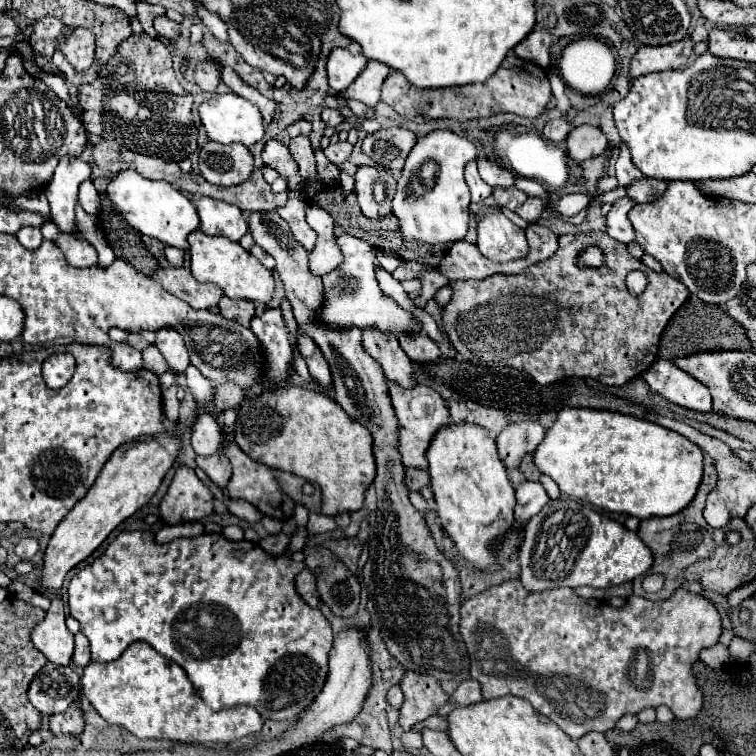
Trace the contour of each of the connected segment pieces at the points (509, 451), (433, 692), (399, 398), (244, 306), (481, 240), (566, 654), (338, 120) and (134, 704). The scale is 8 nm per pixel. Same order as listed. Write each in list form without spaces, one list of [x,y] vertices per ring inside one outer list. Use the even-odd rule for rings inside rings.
[[[519,421],[507,425],[497,437],[497,451],[505,467],[517,469],[527,453],[533,453],[543,441],[545,429],[537,421]]]
[[[407,671],[399,683],[405,695],[405,701],[399,709],[399,725],[409,731],[415,721],[425,721],[431,715],[437,715],[437,709],[449,701],[449,695],[441,689],[439,681],[429,675]]]
[[[389,383],[389,393],[399,419],[399,451],[401,451],[403,463],[405,467],[427,469],[425,451],[431,439],[435,437],[435,433],[451,423],[449,409],[445,407],[445,401],[441,399],[441,395],[427,385],[415,385],[415,389],[395,389],[395,385]]]
[[[221,297],[219,299],[219,313],[221,317],[227,317],[231,321],[237,321],[243,327],[249,327],[249,321],[255,317],[255,305],[251,301],[243,301],[243,299],[229,299],[229,297]]]
[[[501,211],[487,215],[477,225],[477,249],[491,261],[513,261],[527,257],[525,231],[513,225]]]
[[[519,579],[513,581],[505,581],[497,587],[489,587],[483,593],[465,599],[461,603],[461,637],[467,645],[469,651],[469,659],[471,659],[471,677],[477,679],[481,683],[483,689],[483,697],[485,699],[499,699],[505,695],[515,695],[515,697],[523,697],[527,699],[539,713],[543,713],[545,717],[549,717],[551,721],[555,721],[573,741],[577,741],[579,737],[583,737],[589,731],[609,731],[615,727],[617,719],[621,719],[627,713],[639,713],[645,707],[659,707],[659,705],[667,705],[673,715],[677,719],[691,719],[695,717],[701,709],[703,709],[703,691],[697,685],[697,679],[693,675],[693,663],[699,659],[701,649],[711,647],[719,641],[719,635],[723,631],[721,625],[721,615],[715,609],[715,605],[699,595],[691,595],[685,589],[675,591],[675,595],[663,603],[653,603],[645,597],[637,597],[631,595],[627,599],[627,605],[623,609],[611,607],[609,603],[597,601],[597,599],[583,599],[579,595],[575,595],[575,591],[571,587],[563,587],[563,589],[553,589],[551,593],[531,593],[527,589],[523,589]]]
[[[323,109],[323,113],[321,113],[321,119],[323,119],[323,123],[327,125],[327,127],[339,127],[339,125],[343,125],[347,119],[345,119],[345,115],[339,111],[339,109]]]
[[[145,641],[129,645],[129,649],[111,663],[91,661],[83,671],[81,689],[83,697],[89,699],[107,723],[121,725],[137,737],[213,745],[255,735],[263,725],[261,715],[251,705],[211,711],[195,693],[187,673]]]

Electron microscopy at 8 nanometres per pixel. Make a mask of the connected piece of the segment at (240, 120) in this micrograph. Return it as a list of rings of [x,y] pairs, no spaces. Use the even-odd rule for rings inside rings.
[[[235,93],[213,95],[211,99],[203,101],[199,105],[199,115],[201,115],[201,121],[203,121],[205,129],[207,129],[209,139],[213,139],[217,143],[223,143],[223,145],[241,143],[245,147],[251,147],[257,141],[261,141],[263,139],[263,133],[265,133],[263,117],[261,117],[259,107],[255,103],[251,103],[251,101],[235,95]]]

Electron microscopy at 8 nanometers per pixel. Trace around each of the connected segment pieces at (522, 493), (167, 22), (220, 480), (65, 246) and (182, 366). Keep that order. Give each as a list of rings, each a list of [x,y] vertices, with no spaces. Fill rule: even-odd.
[[[525,481],[517,487],[517,523],[515,527],[521,527],[527,523],[527,519],[531,519],[533,515],[537,515],[543,505],[547,505],[549,495],[545,493],[541,483],[533,483],[533,481]]]
[[[161,15],[161,17],[155,17],[153,19],[153,27],[161,33],[161,35],[165,35],[167,39],[173,39],[173,41],[177,41],[179,39],[179,25],[175,23],[175,21],[171,21],[169,17],[165,17],[165,15]]]
[[[223,453],[211,455],[211,457],[197,457],[197,465],[209,475],[209,479],[221,489],[227,489],[227,483],[231,479],[231,463]]]
[[[61,233],[55,243],[63,251],[69,265],[73,265],[73,267],[93,267],[93,265],[97,265],[97,251],[85,239],[69,235],[69,233]]]
[[[159,329],[155,345],[159,347],[161,355],[165,357],[165,361],[169,363],[169,367],[173,371],[183,373],[187,369],[189,353],[187,353],[185,341],[183,341],[183,337],[179,337],[179,333],[175,333],[173,329]]]

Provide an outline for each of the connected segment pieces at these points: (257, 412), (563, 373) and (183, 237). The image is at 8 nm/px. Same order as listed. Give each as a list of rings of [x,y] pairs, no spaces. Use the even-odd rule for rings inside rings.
[[[289,385],[277,393],[247,399],[237,411],[235,443],[259,463],[317,483],[323,495],[323,515],[335,517],[361,509],[365,491],[375,479],[371,433],[323,391]]]
[[[607,233],[559,235],[555,257],[531,265],[525,273],[497,273],[481,281],[451,281],[449,287],[453,297],[443,307],[443,329],[461,359],[483,367],[513,367],[529,373],[539,385],[549,385],[565,377],[593,377],[603,385],[625,385],[633,377],[639,377],[655,363],[661,331],[689,297],[687,287],[679,279],[651,271],[627,251],[627,245],[611,239]],[[587,245],[603,249],[607,259],[605,267],[579,269],[575,265],[575,257]],[[635,269],[647,277],[647,291],[641,297],[633,297],[625,287],[625,275]]]
[[[121,171],[107,187],[107,195],[113,201],[113,207],[127,219],[127,223],[137,229],[141,235],[159,239],[169,247],[187,251],[187,235],[199,229],[199,215],[195,205],[167,181],[151,181],[139,175],[137,171]]]

